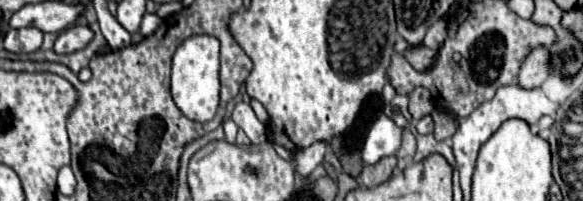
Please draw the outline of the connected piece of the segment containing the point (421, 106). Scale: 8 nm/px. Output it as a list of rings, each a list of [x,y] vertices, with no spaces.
[[[415,88],[411,94],[409,94],[409,112],[413,116],[413,120],[419,120],[427,114],[433,112],[433,100],[431,100],[431,94],[425,90],[425,88]]]

